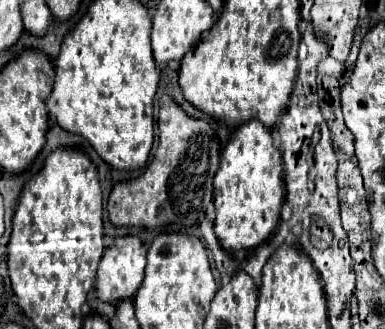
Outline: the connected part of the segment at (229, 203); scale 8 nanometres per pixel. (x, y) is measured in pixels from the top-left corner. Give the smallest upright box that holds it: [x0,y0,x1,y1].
[213,120,285,250]

